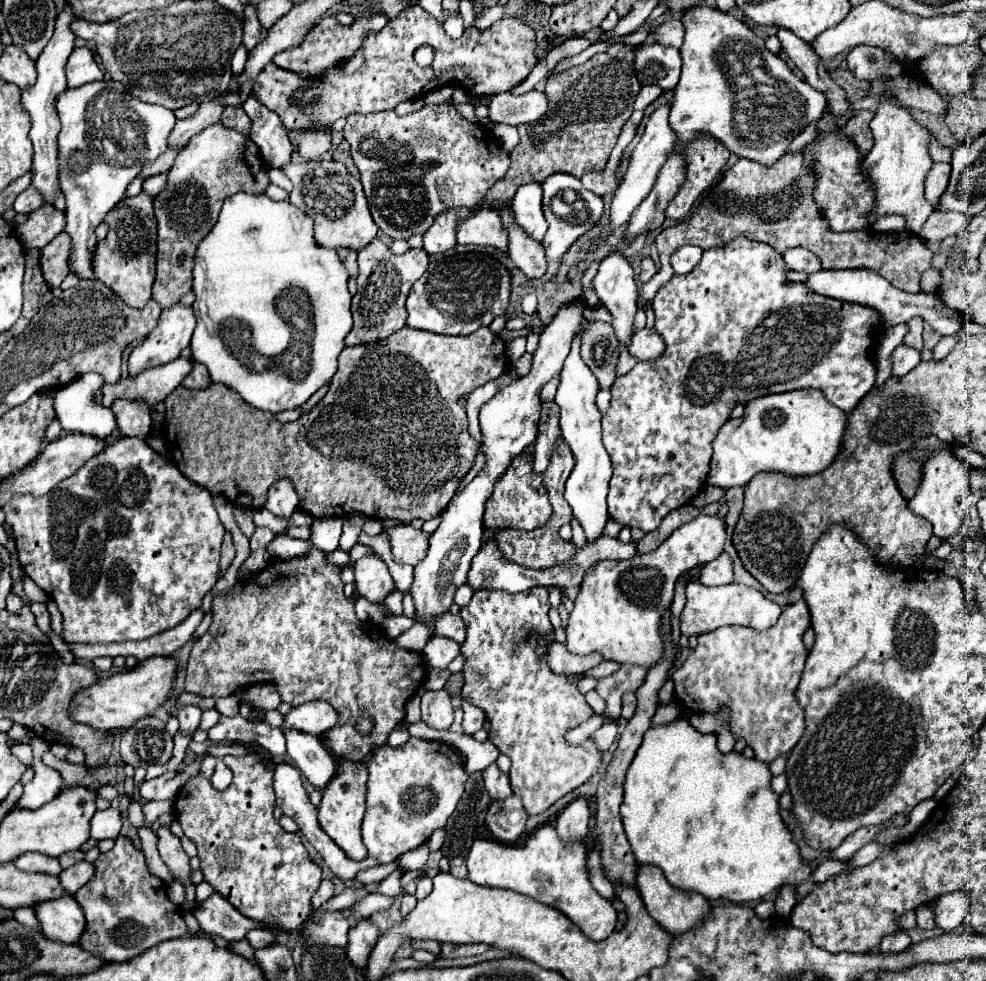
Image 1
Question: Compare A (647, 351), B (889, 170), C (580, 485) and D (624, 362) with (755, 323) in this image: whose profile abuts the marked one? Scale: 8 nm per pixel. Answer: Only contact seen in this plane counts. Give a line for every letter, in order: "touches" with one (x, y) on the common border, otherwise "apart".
A: touches (664, 346)
B: apart
C: touches (611, 465)
D: touches (628, 371)

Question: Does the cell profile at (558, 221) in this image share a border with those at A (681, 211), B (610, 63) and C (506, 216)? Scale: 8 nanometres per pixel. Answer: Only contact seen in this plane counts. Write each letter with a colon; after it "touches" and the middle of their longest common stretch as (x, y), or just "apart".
A: apart
B: touches (562, 172)
C: touches (544, 251)

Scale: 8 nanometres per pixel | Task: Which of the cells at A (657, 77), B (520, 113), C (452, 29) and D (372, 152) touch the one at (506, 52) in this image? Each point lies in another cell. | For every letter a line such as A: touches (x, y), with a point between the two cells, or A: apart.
A: apart
B: touches (501, 93)
C: touches (449, 35)
D: touches (369, 113)

